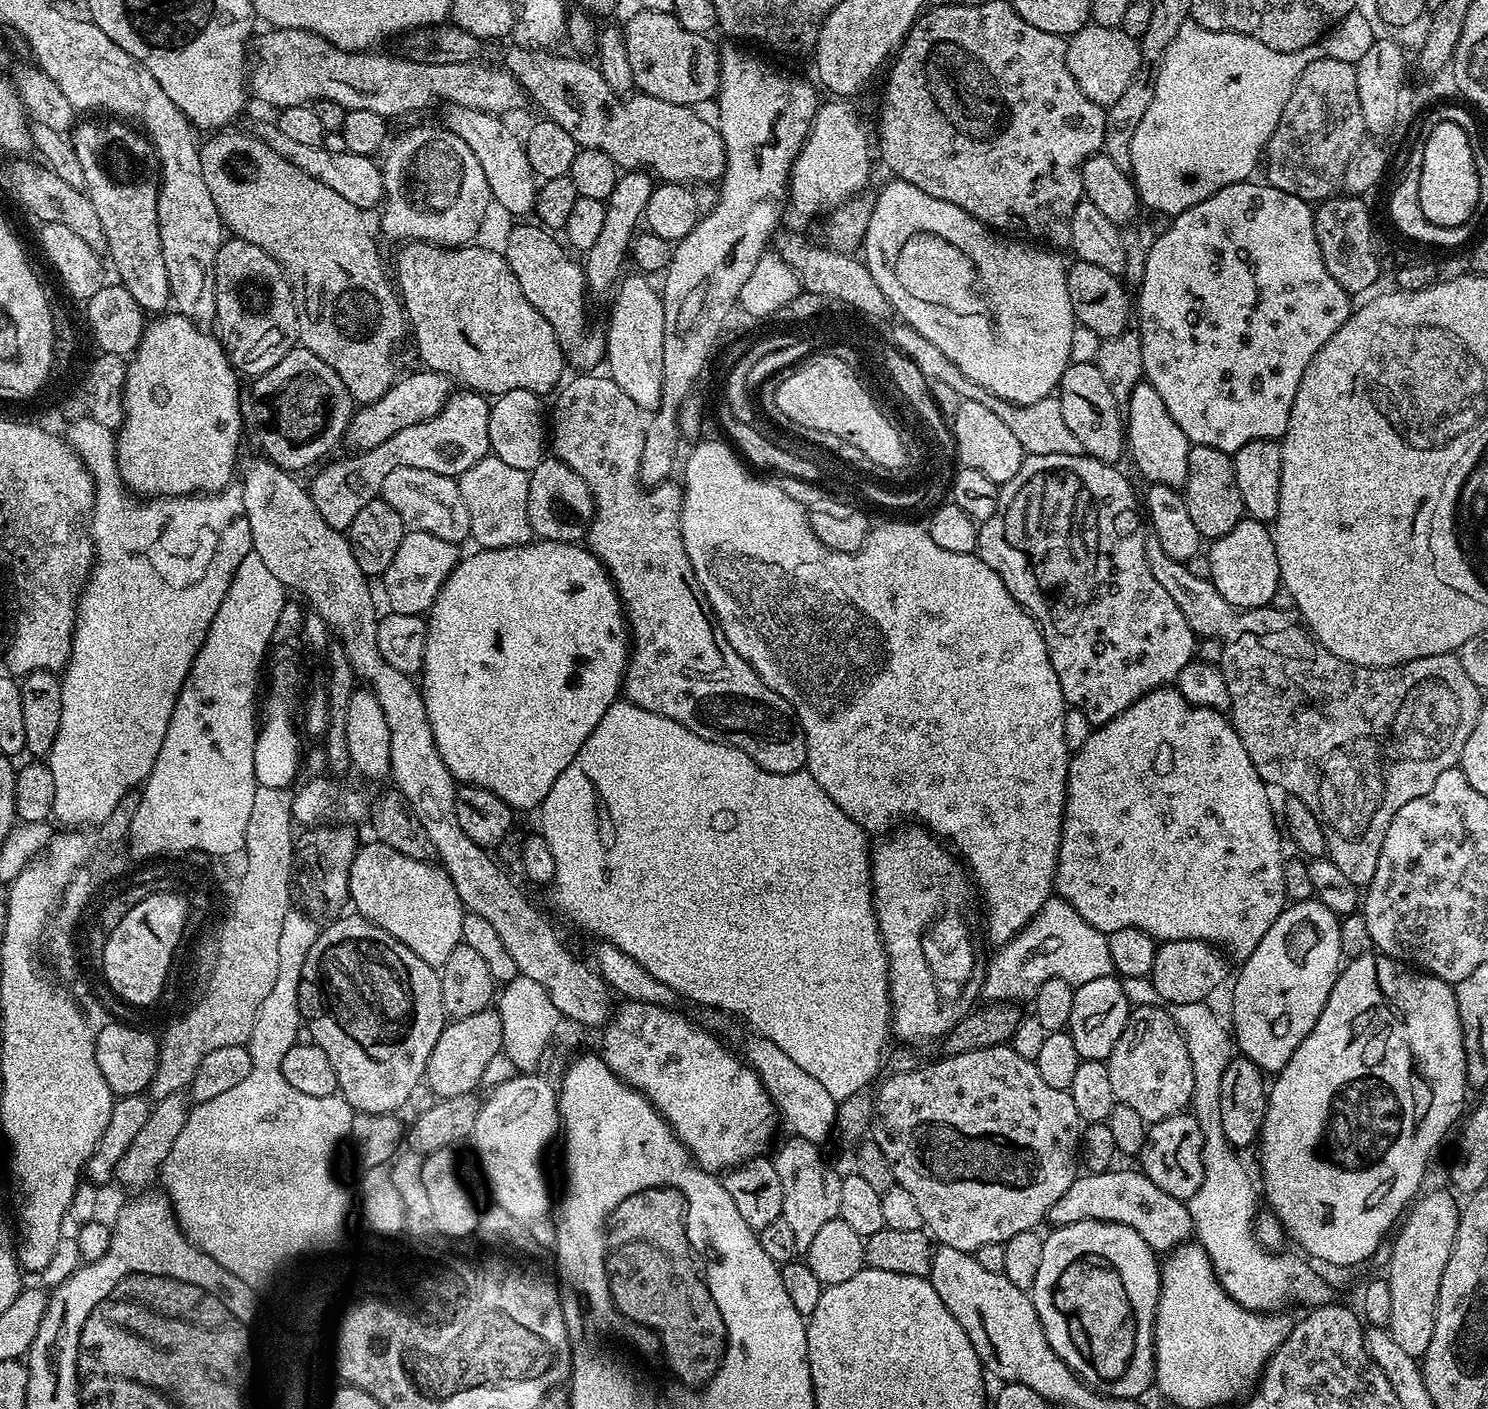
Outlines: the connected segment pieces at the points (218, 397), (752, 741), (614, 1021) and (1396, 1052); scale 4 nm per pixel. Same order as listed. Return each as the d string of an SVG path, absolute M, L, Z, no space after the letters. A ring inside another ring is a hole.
M160 314L147 325L140 339L140 345L127 361L128 373L124 379L124 422L116 432L116 461L125 488L140 498L157 496L194 496L197 494L218 494L233 483L236 472L236 451L240 448L240 384L238 373L228 361L224 345L215 335L203 332L195 320L188 320L179 314Z
M576 374L576 377L565 383L559 389L560 397L556 400L556 405L550 408L550 448L554 450L555 459L560 460L570 470L574 470L586 482L586 486L592 490L592 503L595 508L592 523L588 526L586 537L586 547L600 559L600 563L608 570L608 575L612 577L612 583L616 586L616 593L620 595L620 602L624 606L628 627L630 629L630 655L628 657L628 667L624 669L624 682L622 692L631 704L642 706L642 710L650 710L654 714L662 714L674 722L678 722L681 728L690 730L698 734L698 738L706 738L710 742L722 742L742 750L762 770L770 770L773 776L784 774L790 776L799 773L808 763L808 751L806 750L806 738L802 726L796 720L796 712L786 702L786 698L779 696L774 690L762 682L762 678L753 670L748 663L730 646L726 634L722 630L720 621L716 619L714 610L694 574L694 566L690 566L690 558L686 554L686 546L682 542L682 530L680 529L680 511L684 505L684 493L679 483L665 482L652 487L645 487L640 483L640 463L642 462L642 442L644 441L645 417L642 409L630 399L615 382L611 376L601 374Z
M625 999L620 1009L611 1013L604 1033L602 1055L617 1078L625 1080L637 1092L642 1092L671 1124L676 1137L688 1147L696 1165L713 1174L724 1174L739 1168L747 1160L765 1155L768 1143L776 1132L778 1109L763 1086L758 1074L734 1051L727 1052L724 1044L712 1032L695 1024L675 1007Z
M1375 951L1347 961L1341 967L1340 975L1336 977L1334 990L1330 990L1330 998L1322 1014L1318 1014L1318 1022L1314 1022L1314 1030L1306 1034L1302 1046L1294 1050L1290 1062L1273 1080L1276 1081L1271 1081L1270 1084L1268 1109L1258 1141L1260 1168L1264 1171L1262 1196L1265 1201L1268 1199L1267 1207L1280 1219L1287 1239L1291 1243L1293 1240L1294 1243L1301 1244L1314 1259L1321 1260L1324 1264L1337 1264L1340 1268L1370 1259L1379 1250L1384 1235L1393 1231L1402 1213L1417 1199L1432 1151L1443 1142L1444 1135L1455 1126L1456 1119L1458 1124L1465 1111L1464 1095L1470 1092L1470 1085L1466 1078L1466 1050L1462 1040L1462 1022L1458 1018L1455 987L1442 978L1430 976Z

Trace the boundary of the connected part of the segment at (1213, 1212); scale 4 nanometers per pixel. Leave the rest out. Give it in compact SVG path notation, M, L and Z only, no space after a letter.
M1200 1001L1198 1003L1180 1003L1175 1004L1171 1007L1171 1014L1174 1018L1176 1025L1178 1025L1181 1034L1184 1036L1184 1041L1187 1044L1187 1052L1190 1054L1191 1065L1194 1066L1194 1094L1192 1095L1192 1103L1190 1105L1190 1110L1195 1120L1198 1122L1198 1126L1201 1127L1202 1138L1203 1138L1203 1180L1201 1186L1198 1190L1191 1196L1191 1198L1186 1202L1188 1205L1188 1212L1191 1215L1193 1233L1196 1235L1197 1241L1203 1246L1208 1252L1209 1258L1211 1258L1212 1268L1215 1270L1216 1277L1219 1280L1219 1284L1222 1285L1223 1289L1226 1290L1228 1294L1239 1305L1243 1306L1244 1309L1250 1309L1252 1312L1258 1312L1262 1314L1276 1314L1283 1311L1284 1308L1290 1304L1308 1304L1304 1306L1309 1307L1320 1307L1324 1304L1331 1303L1334 1296L1332 1296L1332 1290L1329 1284L1318 1274L1316 1274L1312 1269L1308 1268L1307 1264L1300 1258L1292 1255L1286 1254L1287 1252L1273 1252L1267 1250L1258 1241L1255 1234L1254 1225L1256 1220L1256 1215L1258 1213L1260 1203L1260 1190L1256 1181L1256 1184L1246 1168L1245 1164L1238 1158L1239 1153L1232 1148L1229 1141L1225 1138L1222 1129L1222 1108L1221 1108L1221 1090L1222 1090L1222 1076L1226 1072L1226 1068L1229 1062L1232 1061L1234 1055L1234 1040L1231 1031L1220 1022L1219 1018L1216 1016L1215 1012L1209 1007L1210 1004L1205 1001Z

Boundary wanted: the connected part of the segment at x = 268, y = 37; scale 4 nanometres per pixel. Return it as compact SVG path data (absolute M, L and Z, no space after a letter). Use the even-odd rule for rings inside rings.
M272 28L264 31L268 32L261 36L259 33L254 40L250 92L273 110L329 100L349 112L374 110L374 114L393 118L426 107L435 96L448 104L493 114L512 112L526 101L524 87L511 71L491 68L485 62L427 64L405 60L399 54L383 56L380 50L347 52L306 30Z

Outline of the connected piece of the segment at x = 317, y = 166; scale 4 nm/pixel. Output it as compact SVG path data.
M268 122L258 129L258 135L261 140L266 141L272 150L278 150L284 158L294 162L298 170L304 174L310 174L310 178L318 178L322 186L330 186L330 190L335 190L337 194L342 194L346 202L354 202L362 210L369 210L383 201L384 194L384 173L381 165L373 157L354 154L347 150L340 152L331 152L328 146L319 144L318 146L305 146L294 142L282 130L278 130L275 122Z

